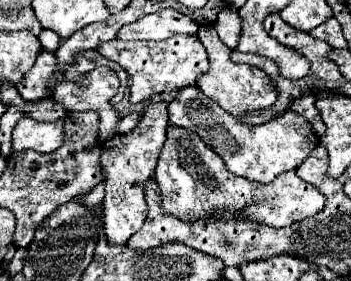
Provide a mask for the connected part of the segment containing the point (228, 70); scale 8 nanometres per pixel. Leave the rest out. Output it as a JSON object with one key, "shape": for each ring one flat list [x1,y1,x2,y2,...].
{"shape":[[201,27,197,37,203,43,203,47,207,49,209,63,211,63,211,71,205,73,203,77,199,77,197,87,209,99,213,99,219,107,223,107,227,113,231,113,235,117,245,117,245,113,253,113,257,109,267,109,269,105,273,105,273,101,277,101,275,91,271,91,269,77,255,67,233,63,231,61,231,49,221,43,221,39,217,37,217,31,213,27]]}

